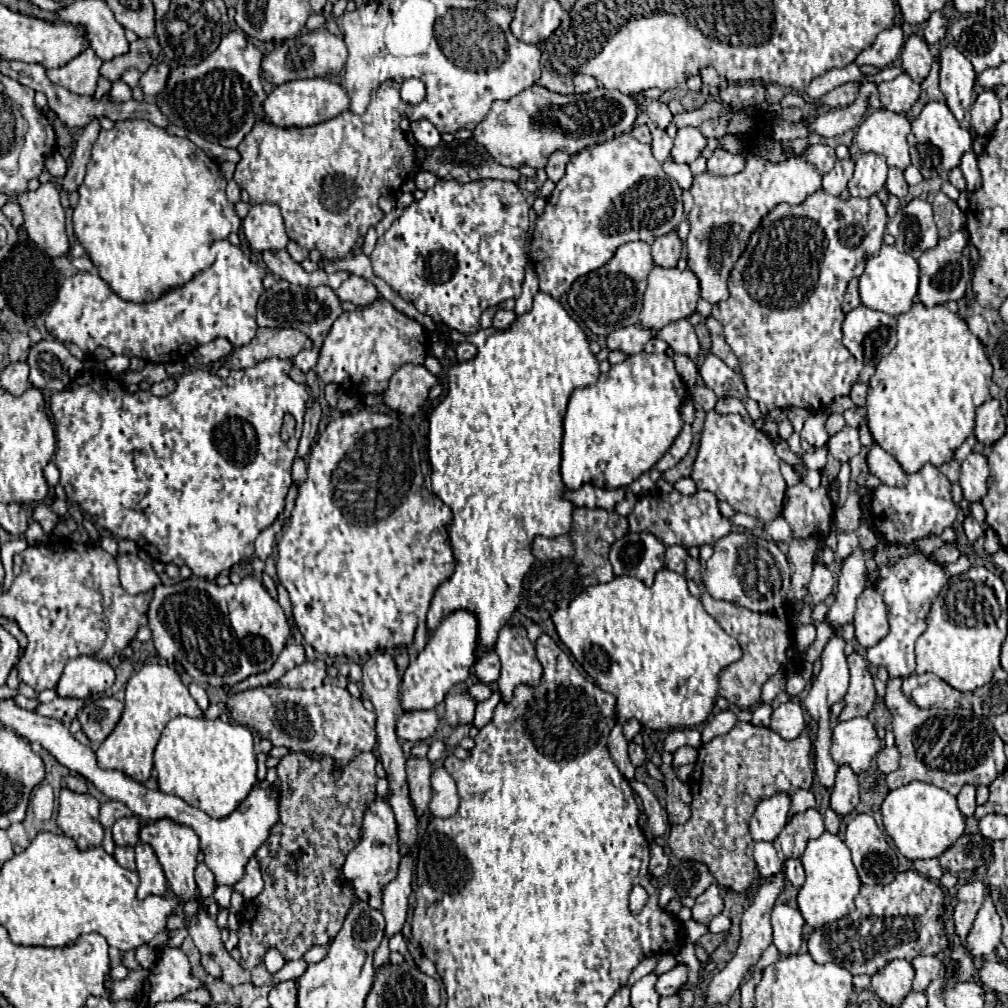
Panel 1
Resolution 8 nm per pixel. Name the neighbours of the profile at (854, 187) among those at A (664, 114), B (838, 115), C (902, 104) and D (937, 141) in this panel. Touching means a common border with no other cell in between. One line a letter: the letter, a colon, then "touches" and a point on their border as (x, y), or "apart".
A: apart
B: apart
C: apart
D: apart

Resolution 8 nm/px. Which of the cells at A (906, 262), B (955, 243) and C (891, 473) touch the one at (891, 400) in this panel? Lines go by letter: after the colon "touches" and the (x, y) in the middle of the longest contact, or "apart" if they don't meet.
A: touches (907, 310)
B: touches (929, 306)
C: touches (893, 457)

